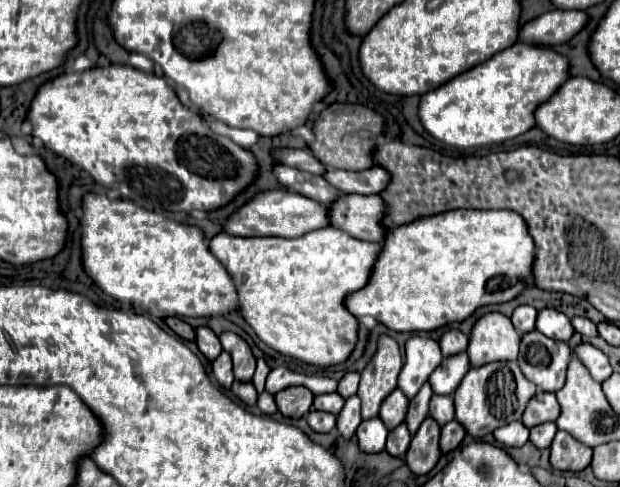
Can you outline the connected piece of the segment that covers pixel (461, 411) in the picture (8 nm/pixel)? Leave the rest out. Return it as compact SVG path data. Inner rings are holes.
M497 361L487 363L483 367L473 367L453 393L455 419L467 429L467 435L485 437L487 433L493 433L501 425L519 421L529 399L535 393L537 387L529 379L525 379L515 361Z

